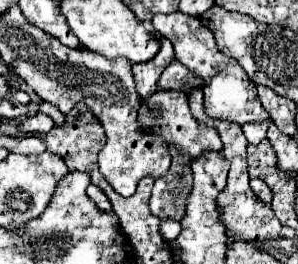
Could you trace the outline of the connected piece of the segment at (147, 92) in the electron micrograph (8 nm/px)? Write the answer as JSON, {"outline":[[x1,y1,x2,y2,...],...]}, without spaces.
{"outline":[[160,36,160,42,162,42,162,48,150,62,146,62,146,64,132,64,136,90,138,90,140,98,148,98,148,96,152,96,156,92,156,82,158,82,160,74,174,60,174,50,172,50,170,40]]}

